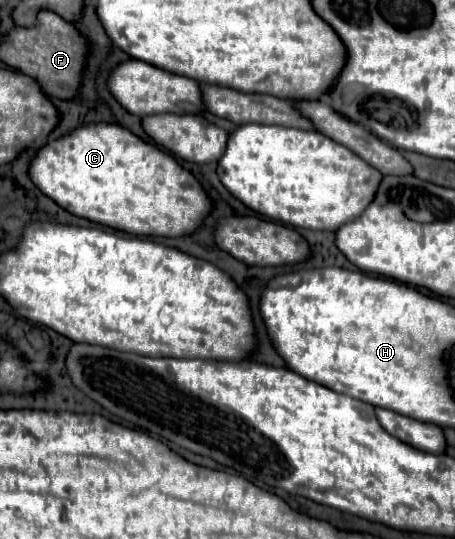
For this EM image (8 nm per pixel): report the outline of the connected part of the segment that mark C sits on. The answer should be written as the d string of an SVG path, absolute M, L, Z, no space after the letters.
M87 124L59 140L47 142L31 162L29 174L43 194L53 198L61 208L69 210L71 214L137 236L189 236L213 210L213 202L203 186L171 154L167 154L159 146L143 142L133 132L117 124Z

